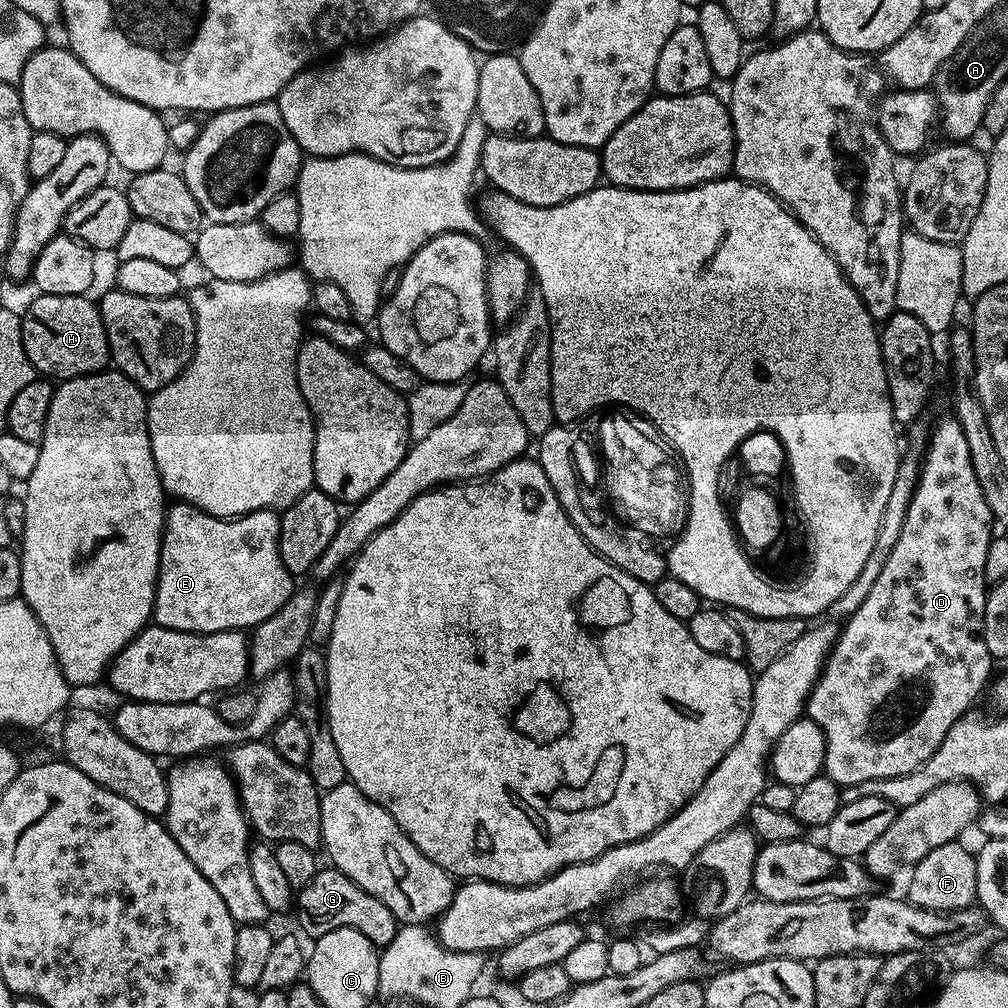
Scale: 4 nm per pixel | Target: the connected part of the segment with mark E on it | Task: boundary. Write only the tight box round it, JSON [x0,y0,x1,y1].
[152,502,294,632]

